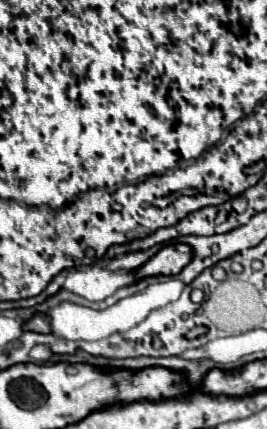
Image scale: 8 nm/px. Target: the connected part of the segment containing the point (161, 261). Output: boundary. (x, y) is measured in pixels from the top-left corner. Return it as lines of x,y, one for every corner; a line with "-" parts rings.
169,243
153,259
135,271
135,279
149,275
177,275
185,265
191,263
193,249
187,243

